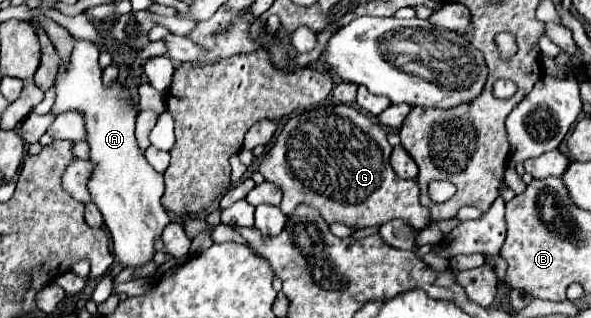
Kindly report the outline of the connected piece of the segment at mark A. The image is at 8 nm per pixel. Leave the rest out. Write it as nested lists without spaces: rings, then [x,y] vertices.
[[[75,41],[71,63],[61,65],[55,91],[57,99],[53,113],[63,113],[67,109],[77,109],[85,115],[87,125],[87,143],[91,147],[89,159],[95,169],[91,181],[87,183],[91,191],[91,201],[103,215],[105,227],[113,239],[113,253],[123,267],[143,267],[153,261],[155,241],[161,235],[163,227],[171,221],[167,211],[161,205],[163,195],[163,175],[155,173],[147,165],[145,157],[139,153],[135,141],[135,103],[119,83],[107,87],[101,81],[101,67],[97,63],[99,49],[91,41]]]

